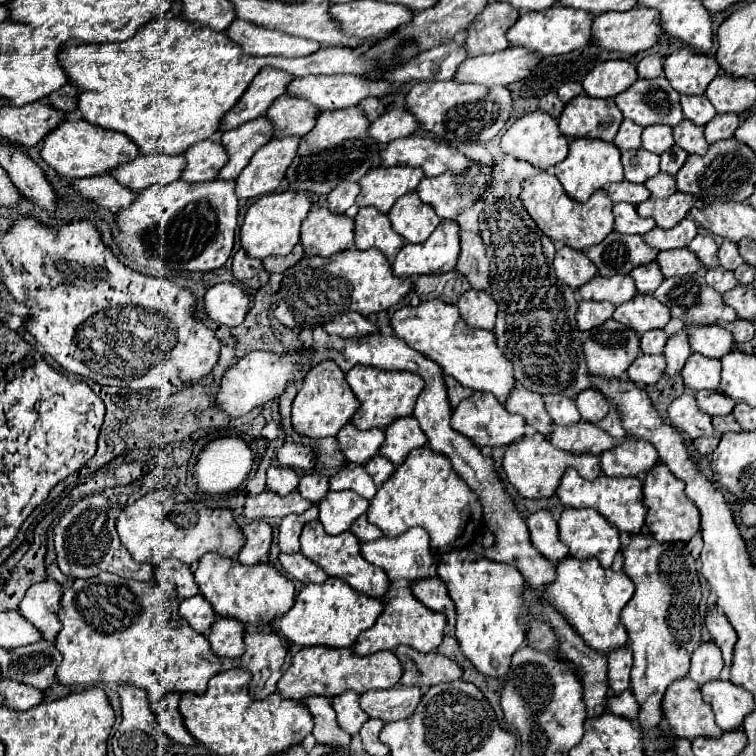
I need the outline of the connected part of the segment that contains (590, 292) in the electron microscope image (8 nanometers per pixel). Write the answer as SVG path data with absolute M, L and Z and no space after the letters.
M629 275L619 277L593 277L587 281L587 285L581 285L577 289L577 295L581 299L593 299L593 301L611 301L613 305L629 301L637 293L635 283Z

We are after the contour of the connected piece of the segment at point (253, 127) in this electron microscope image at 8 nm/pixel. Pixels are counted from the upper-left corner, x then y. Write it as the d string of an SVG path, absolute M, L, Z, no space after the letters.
M265 115L247 121L243 127L231 129L223 133L221 143L227 149L227 165L219 169L217 179L237 179L237 175L243 171L243 167L251 161L253 153L261 149L267 141L271 141L271 123Z

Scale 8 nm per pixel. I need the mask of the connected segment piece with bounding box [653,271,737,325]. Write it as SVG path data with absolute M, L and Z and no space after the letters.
M699 271L695 275L669 277L659 285L659 289L653 295L655 295L655 299L659 299L661 303L665 303L671 309L673 317L679 317L683 323L689 323L689 325L711 325L717 321L735 321L737 319L737 313L723 303L721 295L705 283L705 271Z

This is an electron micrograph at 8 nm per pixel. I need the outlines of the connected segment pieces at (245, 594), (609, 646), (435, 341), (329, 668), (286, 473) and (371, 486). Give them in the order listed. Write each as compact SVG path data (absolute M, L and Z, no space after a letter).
M207 553L199 559L195 569L195 581L201 595L213 605L215 613L221 617L235 617L241 623L267 625L273 617L279 617L291 609L295 601L293 581L283 577L269 563L243 565L237 559L225 559L217 553Z
M565 557L555 563L555 581L545 585L541 599L563 615L591 649L613 651L627 643L627 631L619 621L619 613L633 597L633 591L633 581L623 571L603 569L595 557L583 561L577 557Z
M421 301L417 307L407 305L391 315L391 327L399 339L403 339L409 347L417 349L425 357L431 357L447 375L455 377L461 385L467 385L475 391L493 393L499 403L505 403L509 391L515 385L513 367L497 347L493 331L467 327L459 315L457 305L443 301Z
M303 647L291 659L291 667L281 677L277 691L287 699L305 699L311 695L335 697L343 691L365 693L369 689L389 689L401 679L403 667L393 651L379 651L369 657L359 657L353 649L335 649L335 647Z
M269 467L267 487L279 495L287 495L299 487L299 475L295 469L289 467Z
M345 465L329 479L329 485L333 491L351 489L365 499L371 499L377 491L375 483L371 481L371 477L365 473L365 469L361 465Z

